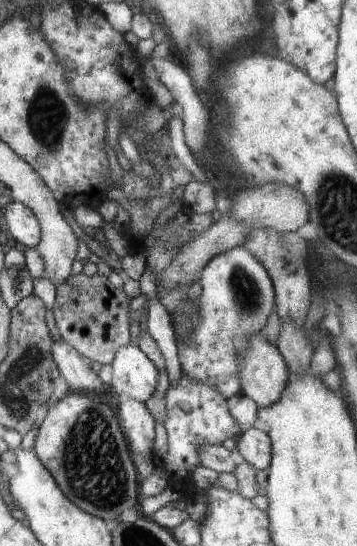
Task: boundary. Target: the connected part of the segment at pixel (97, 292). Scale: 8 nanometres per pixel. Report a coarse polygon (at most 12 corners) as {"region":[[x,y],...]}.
{"region":[[96,273],[55,286],[64,342],[100,364],[130,345],[130,301]]}

